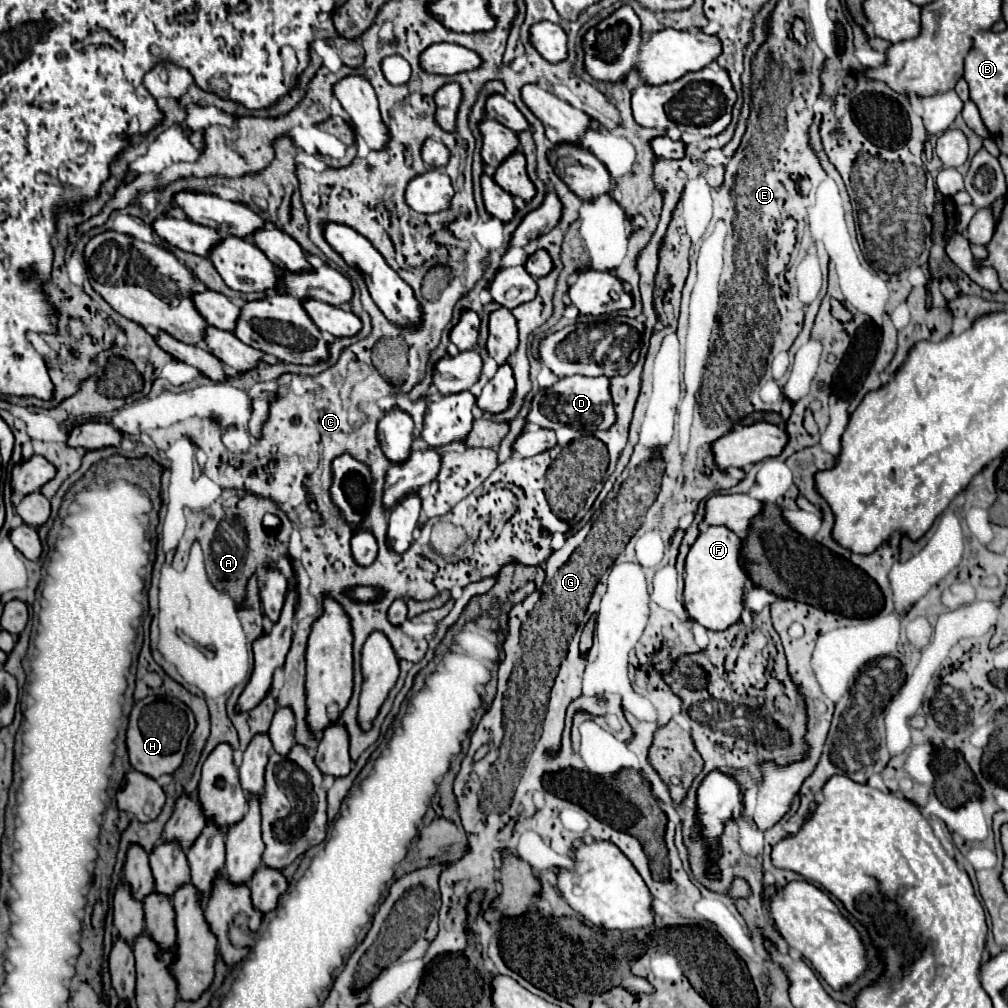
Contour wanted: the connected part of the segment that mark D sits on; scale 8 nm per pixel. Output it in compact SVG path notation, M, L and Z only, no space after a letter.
M606 376L560 378L546 392L538 392L532 398L532 406L526 414L526 422L538 424L540 428L548 428L548 430L558 430L562 426L570 426L574 430L586 430L586 432L608 430L616 422L612 398L610 398L610 392L608 392L608 378Z

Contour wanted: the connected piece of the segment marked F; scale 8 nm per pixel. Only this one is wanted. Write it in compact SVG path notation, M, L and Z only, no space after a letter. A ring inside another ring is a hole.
M724 526L702 528L696 542L690 546L686 556L684 572L684 608L688 616L708 628L708 630L726 630L738 622L742 612L742 594L752 588L748 574L740 564L740 538Z

